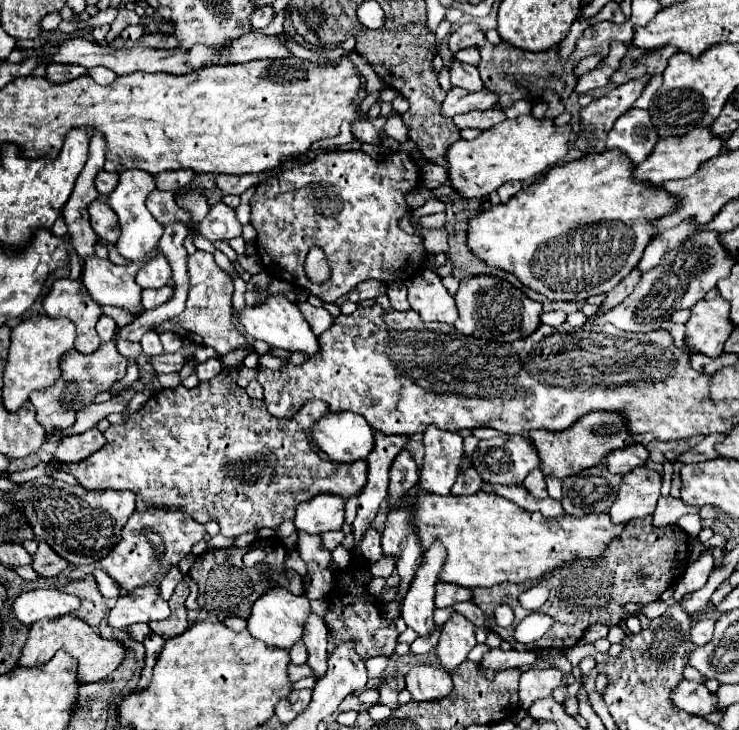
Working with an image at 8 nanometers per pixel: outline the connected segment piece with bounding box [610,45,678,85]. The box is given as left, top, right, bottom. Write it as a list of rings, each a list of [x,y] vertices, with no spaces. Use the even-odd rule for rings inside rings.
[[[628,45],[626,57],[620,61],[620,69],[610,77],[610,81],[622,85],[628,83],[632,79],[640,79],[642,75],[656,75],[656,73],[664,73],[666,69],[666,61],[670,55],[678,53],[678,49],[674,47],[660,47],[660,49],[638,49],[636,45]]]

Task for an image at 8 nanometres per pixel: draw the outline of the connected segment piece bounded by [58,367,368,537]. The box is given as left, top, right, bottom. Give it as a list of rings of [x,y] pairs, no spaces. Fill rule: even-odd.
[[[224,367],[224,369],[222,369],[222,373],[218,373],[218,375],[216,375],[216,377],[214,377],[214,379],[210,379],[210,381],[202,381],[202,383],[200,383],[200,385],[198,385],[198,387],[194,387],[194,389],[186,389],[186,387],[184,387],[184,385],[178,385],[178,387],[174,387],[174,389],[160,389],[160,391],[154,391],[154,393],[152,393],[152,395],[150,395],[150,401],[146,401],[146,405],[144,405],[144,407],[142,407],[142,409],[140,409],[140,411],[136,411],[136,413],[132,413],[132,415],[130,415],[130,421],[128,421],[128,423],[126,423],[126,425],[110,425],[110,427],[108,427],[108,429],[106,429],[106,433],[104,433],[104,435],[106,435],[106,445],[104,445],[104,447],[102,447],[102,449],[100,449],[100,451],[96,451],[96,453],[92,453],[92,457],[88,457],[88,459],[84,459],[84,461],[80,461],[80,463],[76,463],[76,465],[64,465],[64,463],[58,463],[58,467],[60,467],[60,469],[64,469],[64,471],[68,471],[68,473],[72,473],[72,475],[74,475],[74,477],[76,477],[76,479],[78,479],[78,481],[80,481],[80,485],[82,485],[82,487],[86,487],[86,489],[130,489],[130,491],[134,491],[134,493],[136,493],[136,511],[144,511],[144,509],[148,509],[148,507],[166,507],[166,509],[184,509],[184,511],[186,511],[186,513],[188,513],[188,515],[190,515],[190,517],[192,517],[192,519],[196,519],[196,521],[198,521],[198,523],[206,523],[206,521],[210,521],[210,519],[214,519],[214,521],[216,521],[216,523],[218,523],[218,525],[220,525],[220,535],[224,535],[224,537],[238,537],[238,535],[242,535],[242,533],[254,533],[254,531],[256,531],[256,529],[262,529],[262,527],[270,527],[270,529],[276,529],[276,527],[278,527],[278,525],[280,525],[280,523],[282,523],[282,521],[286,521],[286,519],[292,519],[292,517],[294,517],[294,509],[296,509],[296,505],[298,505],[298,503],[302,503],[302,501],[308,501],[308,499],[312,499],[312,497],[316,497],[316,495],[320,495],[320,493],[330,493],[330,495],[338,495],[338,497],[342,497],[342,499],[344,499],[344,501],[348,501],[348,499],[350,499],[350,497],[352,497],[352,495],[358,495],[358,493],[360,493],[360,491],[362,491],[362,489],[364,489],[364,485],[366,485],[366,481],[368,481],[368,465],[366,465],[366,461],[356,461],[356,463],[354,463],[354,465],[342,465],[342,463],[332,463],[332,461],[328,461],[328,459],[324,459],[324,457],[322,457],[322,455],[318,455],[318,453],[316,453],[316,447],[314,447],[314,441],[312,441],[312,427],[314,427],[314,425],[316,425],[316,421],[318,421],[318,419],[322,419],[322,417],[324,417],[324,415],[326,415],[326,413],[328,413],[328,405],[324,405],[324,401],[308,401],[308,405],[304,405],[304,409],[300,409],[300,413],[296,413],[296,417],[292,417],[292,419],[276,419],[276,417],[272,417],[272,415],[270,415],[270,413],[268,413],[268,411],[266,411],[266,409],[264,409],[264,401],[258,401],[258,399],[250,399],[250,397],[248,397],[248,395],[246,395],[246,389],[242,389],[242,387],[238,387],[238,383],[236,383],[236,379],[238,379],[238,371],[240,371],[240,367]],[[300,439],[304,439],[304,443],[306,443],[306,445],[304,445],[304,447],[306,447],[306,449],[304,449],[304,451],[302,451],[302,449],[300,449],[300,447],[298,447],[298,443],[300,443]],[[258,461],[260,461],[260,463],[262,463],[262,465],[264,465],[264,467],[262,467],[262,469],[260,469],[260,471],[258,471],[258,473],[250,473],[250,465],[252,465],[252,463],[258,463]]]

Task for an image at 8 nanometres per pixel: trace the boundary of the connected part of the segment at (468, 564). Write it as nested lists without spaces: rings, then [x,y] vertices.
[[[416,487],[416,495],[406,493],[396,503],[396,509],[408,507],[412,513],[412,525],[416,529],[416,535],[422,545],[422,553],[428,551],[428,547],[436,541],[440,541],[446,547],[446,561],[442,565],[442,571],[438,575],[438,581],[442,583],[454,583],[462,587],[492,587],[504,581],[510,583],[522,583],[528,579],[538,579],[548,569],[554,569],[562,563],[580,559],[580,557],[596,557],[612,537],[618,537],[618,525],[614,525],[608,517],[608,513],[588,513],[580,519],[572,515],[558,517],[556,521],[546,519],[540,513],[530,513],[516,503],[496,495],[496,493],[484,493],[478,491],[470,497],[466,495],[436,495],[426,493],[420,487]]]

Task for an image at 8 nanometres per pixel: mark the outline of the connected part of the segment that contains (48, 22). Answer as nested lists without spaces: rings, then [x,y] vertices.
[[[48,13],[40,19],[38,25],[40,25],[42,31],[54,31],[58,27],[58,23],[60,23],[60,15],[58,13]]]

